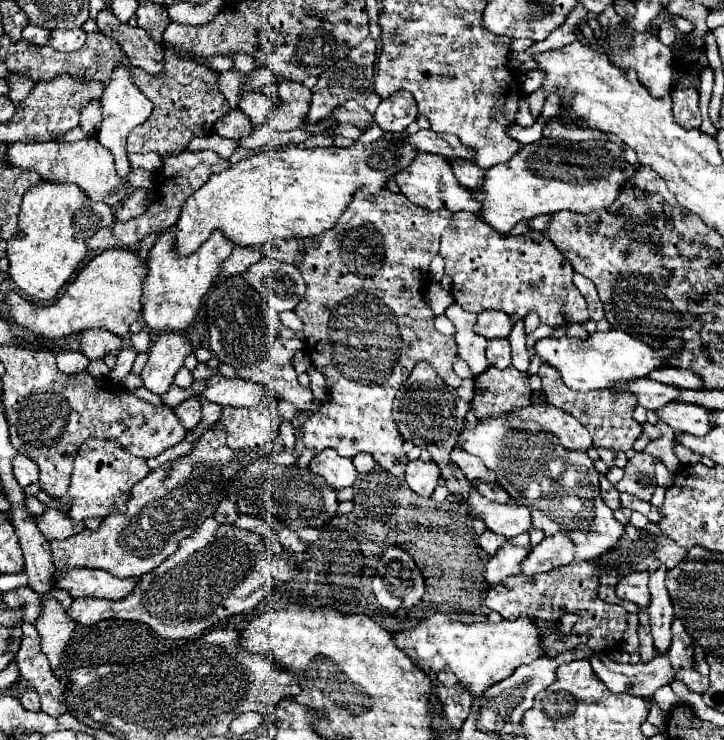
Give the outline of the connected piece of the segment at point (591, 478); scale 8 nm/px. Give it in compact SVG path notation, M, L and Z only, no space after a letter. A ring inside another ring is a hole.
M489 417L489 419L481 419L479 425L477 425L473 431L467 431L467 429L463 427L461 439L463 439L463 449L469 451L469 453L473 453L473 455L477 455L477 457L487 465L487 469L495 471L497 477L499 477L499 481L501 481L501 485L505 487L505 491L509 491L509 495L515 497L517 503L529 507L531 519L533 519L531 529L543 531L547 537L557 535L557 533L567 535L567 537L571 539L571 543L573 543L573 547L575 547L575 559L587 559L587 561L599 559L599 557L607 555L609 551L613 551L615 545L621 541L621 537L625 535L625 525L621 525L621 523L613 517L613 511L605 505L605 501L603 501L603 497L601 497L601 493L599 493L599 473L597 473L597 469L593 467L593 461L587 457L587 453L577 453L577 451L567 451L567 449L563 449L563 447L557 443L557 437L555 437L553 433L545 431L543 427L539 427L537 423L525 423L525 421L519 421L519 419L505 419L505 417Z

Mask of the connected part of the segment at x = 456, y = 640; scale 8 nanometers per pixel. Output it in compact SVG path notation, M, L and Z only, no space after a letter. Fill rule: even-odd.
M437 613L433 617L421 619L411 631L397 631L393 635L395 645L405 651L405 655L425 673L453 671L461 687L467 687L471 697L483 697L483 693L509 677L517 667L527 665L541 657L539 633L531 617L519 617L515 621L503 619L501 623L461 623L451 617Z

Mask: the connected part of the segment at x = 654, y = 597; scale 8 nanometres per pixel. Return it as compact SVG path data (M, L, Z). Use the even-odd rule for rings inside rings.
M659 567L657 571L649 573L649 593L651 603L647 607L649 621L651 621L651 635L655 641L657 653L665 653L671 643L671 623L675 619L673 603L669 597L669 591L665 587L665 567Z

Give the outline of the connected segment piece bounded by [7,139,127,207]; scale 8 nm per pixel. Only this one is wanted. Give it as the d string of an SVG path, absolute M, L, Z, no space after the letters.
M83 139L83 141L75 141L75 143L61 143L61 141L13 143L7 149L7 163L13 167L19 167L23 171L39 173L41 179L47 179L53 183L75 183L93 201L101 201L111 207L119 205L127 195L127 185L123 185L119 181L111 151L101 147L101 143L97 143L97 139Z

